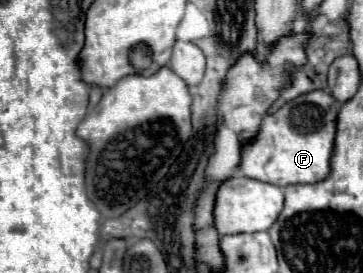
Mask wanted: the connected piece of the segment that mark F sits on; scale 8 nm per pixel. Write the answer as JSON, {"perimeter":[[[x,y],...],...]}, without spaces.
{"perimeter":[[[311,91],[285,103],[277,113],[263,119],[257,141],[243,147],[241,171],[251,179],[279,187],[327,179],[331,173],[337,115],[339,103],[325,91]]]}

